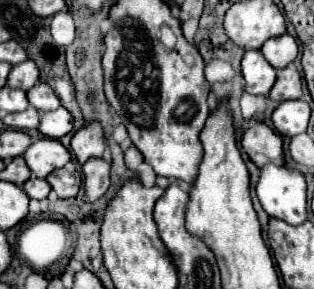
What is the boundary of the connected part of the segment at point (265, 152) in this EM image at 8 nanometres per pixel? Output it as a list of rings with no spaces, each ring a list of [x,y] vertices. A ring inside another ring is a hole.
[[[247,118],[243,120],[241,130],[241,146],[259,168],[267,162],[283,164],[283,140],[265,122],[257,118]]]

